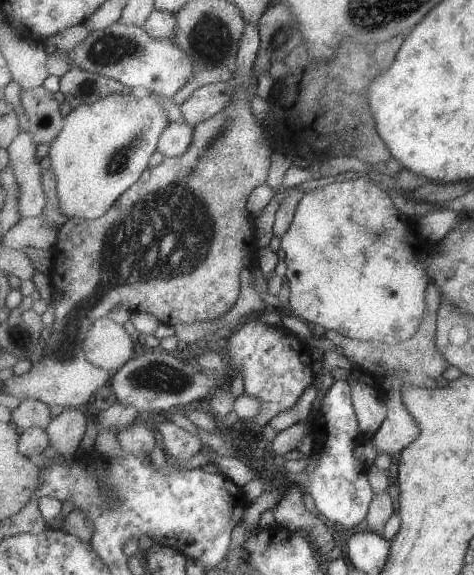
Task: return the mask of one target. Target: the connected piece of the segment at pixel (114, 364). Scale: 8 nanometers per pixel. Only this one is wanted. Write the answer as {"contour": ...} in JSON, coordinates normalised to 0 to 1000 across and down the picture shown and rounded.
{"contour":[[[211,553],[184,579],[175,609],[194,637],[245,649],[278,624],[287,584],[270,583],[262,565]]]}

